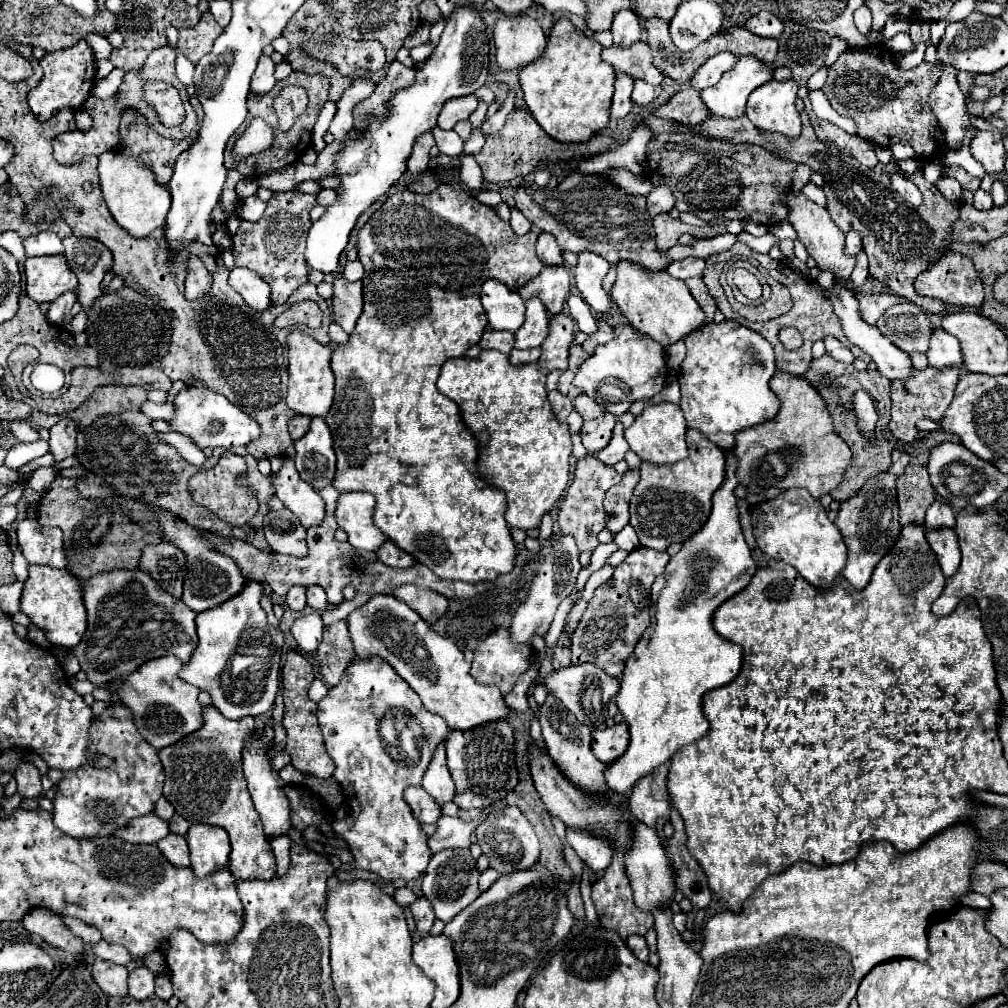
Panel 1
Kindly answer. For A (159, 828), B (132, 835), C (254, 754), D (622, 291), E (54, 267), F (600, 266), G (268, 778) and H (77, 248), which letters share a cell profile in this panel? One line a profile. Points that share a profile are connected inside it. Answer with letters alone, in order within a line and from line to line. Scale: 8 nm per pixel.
A B
C G
D
E
F
H

